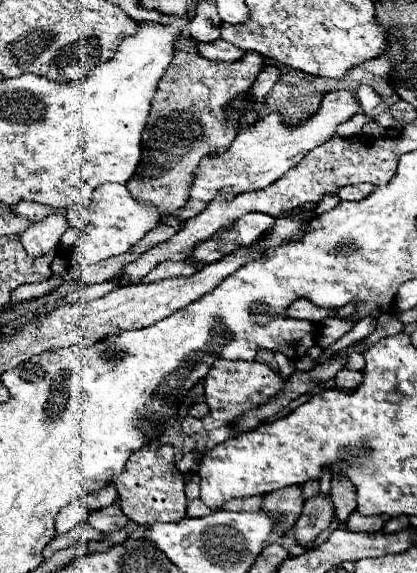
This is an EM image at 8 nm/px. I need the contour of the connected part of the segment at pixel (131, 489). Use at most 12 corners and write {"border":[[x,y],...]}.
{"border":[[147,445],[113,477],[137,525],[181,521],[187,499],[173,447]]}

